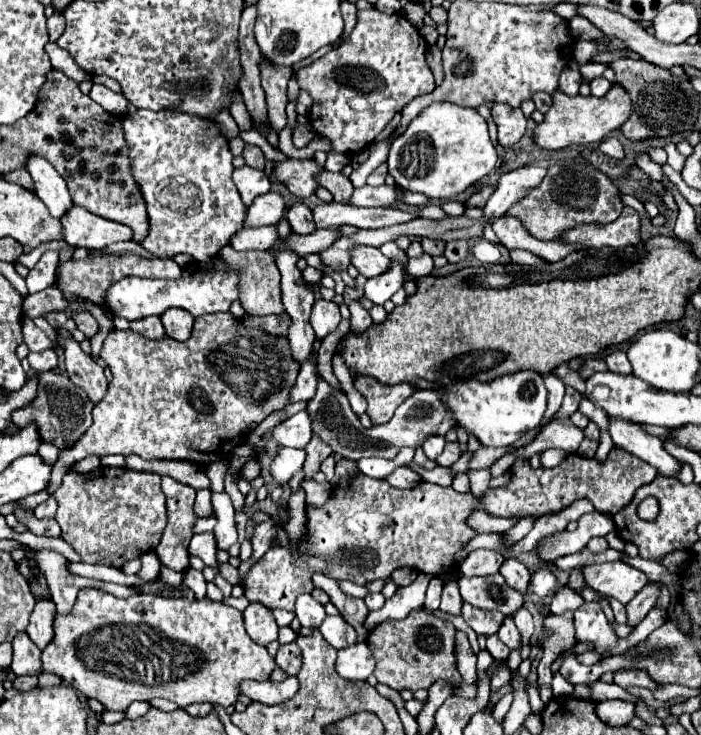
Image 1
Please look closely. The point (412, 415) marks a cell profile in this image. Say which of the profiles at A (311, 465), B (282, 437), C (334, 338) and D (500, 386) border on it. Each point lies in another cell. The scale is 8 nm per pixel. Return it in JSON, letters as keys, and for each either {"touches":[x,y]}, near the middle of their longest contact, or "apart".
{"A":{"touches":[324,441]},"B":{"touches":[311,420]},"C":{"touches":[328,382]},"D":{"touches":[446,408]}}

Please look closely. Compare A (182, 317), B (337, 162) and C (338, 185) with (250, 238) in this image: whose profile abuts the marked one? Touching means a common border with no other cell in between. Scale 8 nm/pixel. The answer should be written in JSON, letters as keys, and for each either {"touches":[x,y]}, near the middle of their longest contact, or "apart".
{"A":"apart","B":"apart","C":"apart"}

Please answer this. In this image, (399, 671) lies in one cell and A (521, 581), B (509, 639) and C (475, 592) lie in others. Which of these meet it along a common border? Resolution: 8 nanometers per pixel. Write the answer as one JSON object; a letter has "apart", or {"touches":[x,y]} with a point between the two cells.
{"A":"apart","B":"apart","C":"apart"}

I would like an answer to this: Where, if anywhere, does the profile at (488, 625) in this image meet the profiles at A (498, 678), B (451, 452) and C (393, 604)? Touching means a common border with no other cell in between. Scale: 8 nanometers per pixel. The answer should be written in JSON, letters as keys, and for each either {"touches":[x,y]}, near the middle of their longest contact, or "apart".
{"A":"apart","B":"apart","C":"apart"}

